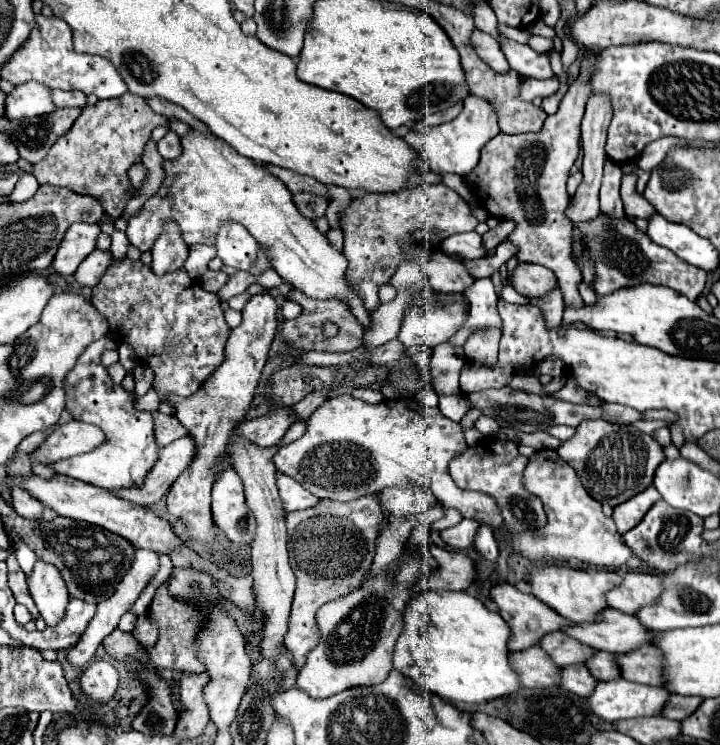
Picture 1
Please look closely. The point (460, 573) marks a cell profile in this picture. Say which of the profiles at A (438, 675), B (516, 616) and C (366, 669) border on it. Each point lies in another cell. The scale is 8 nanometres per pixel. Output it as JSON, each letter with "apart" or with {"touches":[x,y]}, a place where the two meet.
{"A":{"touches":[443,589]},"B":"apart","C":{"touches":[431,572]}}

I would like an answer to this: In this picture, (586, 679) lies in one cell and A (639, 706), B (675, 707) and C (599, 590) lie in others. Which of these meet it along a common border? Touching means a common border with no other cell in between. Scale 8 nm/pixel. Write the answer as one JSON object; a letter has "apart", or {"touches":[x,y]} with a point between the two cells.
{"A":{"touches":[593,689]},"B":"apart","C":"apart"}

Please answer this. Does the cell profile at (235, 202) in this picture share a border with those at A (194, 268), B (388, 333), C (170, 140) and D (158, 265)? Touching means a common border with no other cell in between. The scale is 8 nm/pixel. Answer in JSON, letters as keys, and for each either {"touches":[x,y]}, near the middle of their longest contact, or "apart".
{"A":{"touches":[202,243]},"B":{"touches":[370,323]},"C":{"touches":[179,154]},"D":{"touches":[179,232]}}

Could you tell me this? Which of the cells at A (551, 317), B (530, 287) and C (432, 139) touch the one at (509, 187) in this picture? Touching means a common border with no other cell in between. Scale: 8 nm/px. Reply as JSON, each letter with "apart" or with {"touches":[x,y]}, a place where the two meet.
{"A":{"touches":[563,296]},"B":{"touches":[545,267]},"C":{"touches":[480,154]}}

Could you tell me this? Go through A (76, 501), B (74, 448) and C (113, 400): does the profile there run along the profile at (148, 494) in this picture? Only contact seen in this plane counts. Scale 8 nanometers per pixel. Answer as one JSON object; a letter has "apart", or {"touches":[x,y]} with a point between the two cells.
{"A":{"touches":[129,501]},"B":"apart","C":{"touches":[145,476]}}

